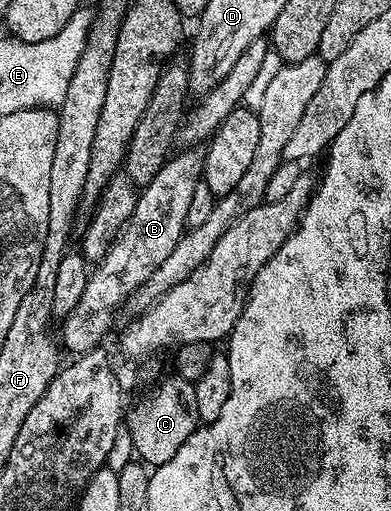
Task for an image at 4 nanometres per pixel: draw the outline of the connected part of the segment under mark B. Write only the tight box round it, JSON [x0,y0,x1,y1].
[61,148,203,355]

